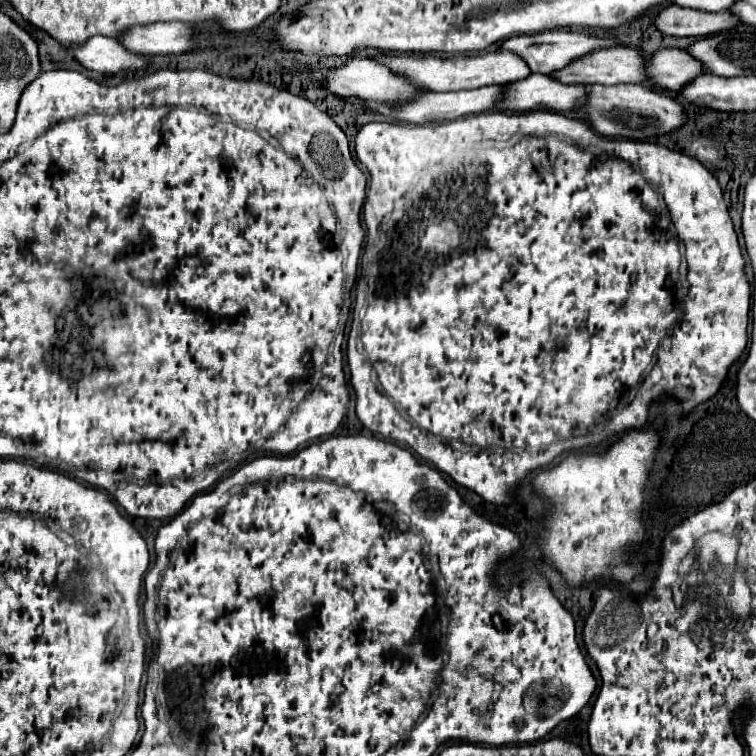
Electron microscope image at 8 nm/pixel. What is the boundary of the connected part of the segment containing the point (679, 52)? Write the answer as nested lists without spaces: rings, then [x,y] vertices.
[[[660,49],[650,59],[650,81],[664,89],[680,91],[696,77],[704,75],[704,65],[684,49]]]

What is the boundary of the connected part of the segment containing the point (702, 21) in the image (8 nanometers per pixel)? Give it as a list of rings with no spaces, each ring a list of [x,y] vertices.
[[[670,5],[670,7],[660,9],[654,23],[664,35],[702,37],[702,35],[714,35],[718,31],[732,29],[740,25],[742,21],[730,11],[708,13],[708,11],[696,11],[696,9]]]

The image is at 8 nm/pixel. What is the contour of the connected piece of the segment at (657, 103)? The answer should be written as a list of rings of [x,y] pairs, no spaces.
[[[588,85],[590,101],[580,109],[582,115],[590,119],[594,129],[608,137],[626,137],[626,139],[650,139],[672,133],[688,123],[684,107],[668,97],[652,91],[648,85]]]

